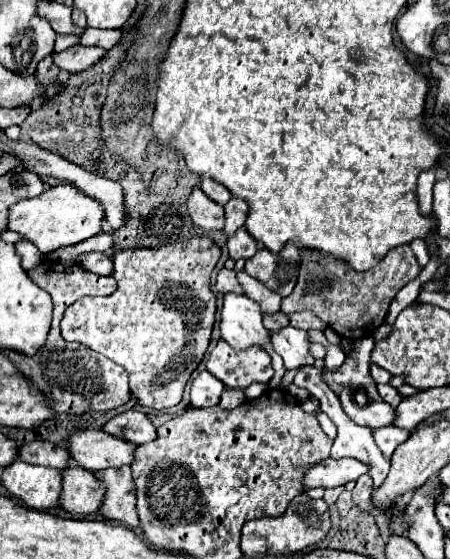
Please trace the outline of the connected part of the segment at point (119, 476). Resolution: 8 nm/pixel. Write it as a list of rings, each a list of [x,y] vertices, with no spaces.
[[[131,467],[105,469],[95,475],[107,485],[107,493],[101,503],[99,513],[105,519],[119,521],[131,529],[139,527],[139,515],[135,509],[135,483],[131,477]]]

